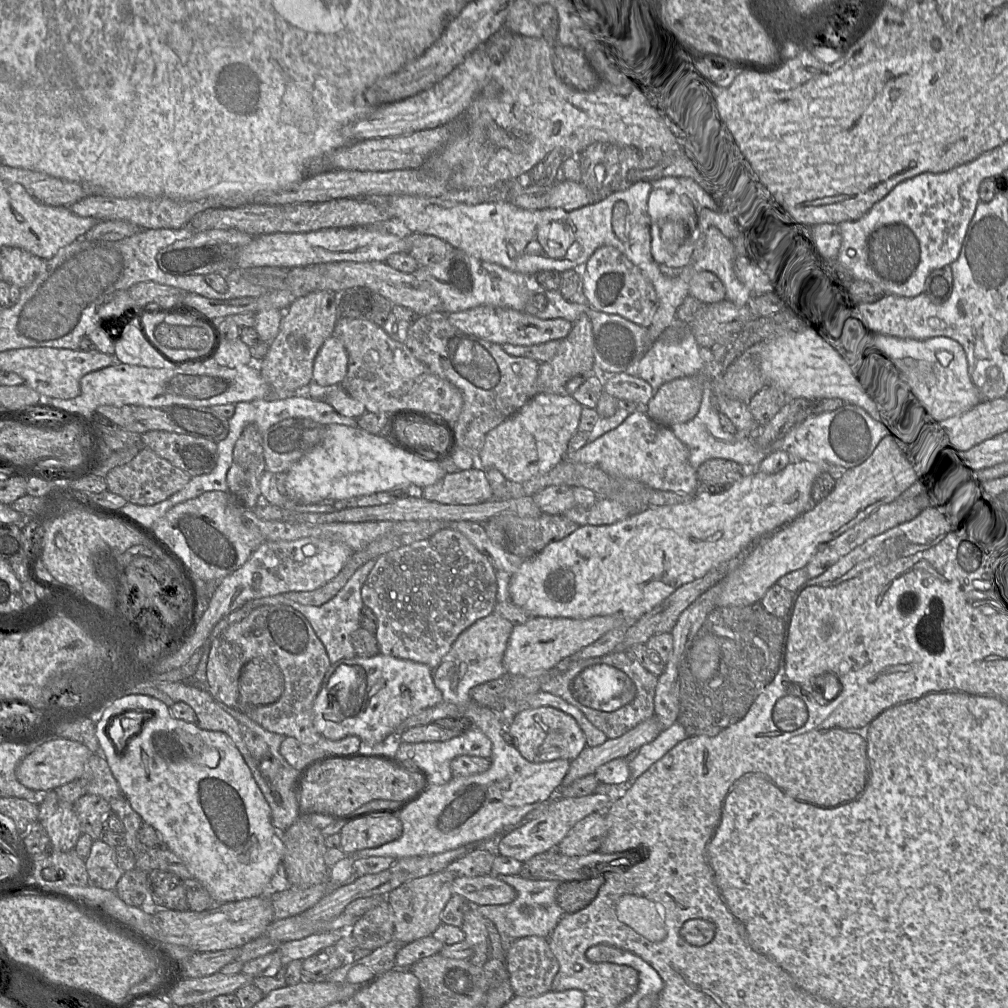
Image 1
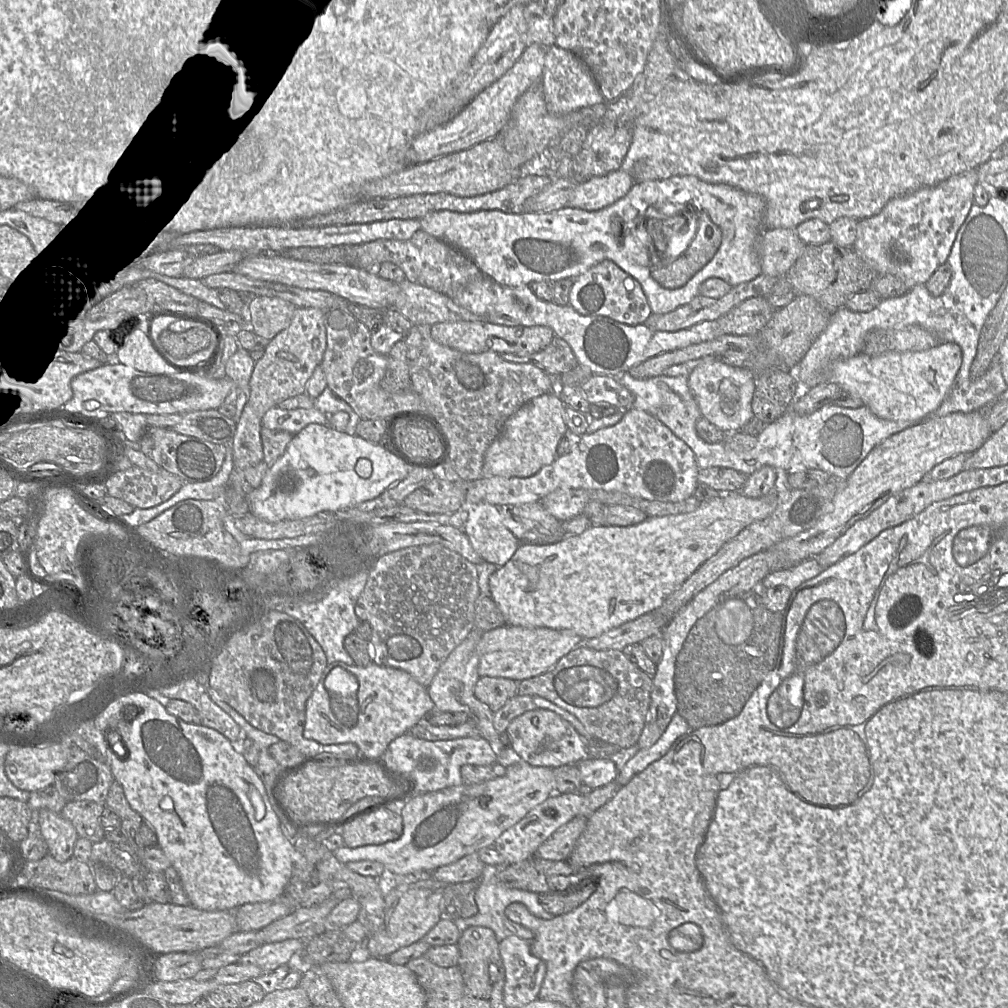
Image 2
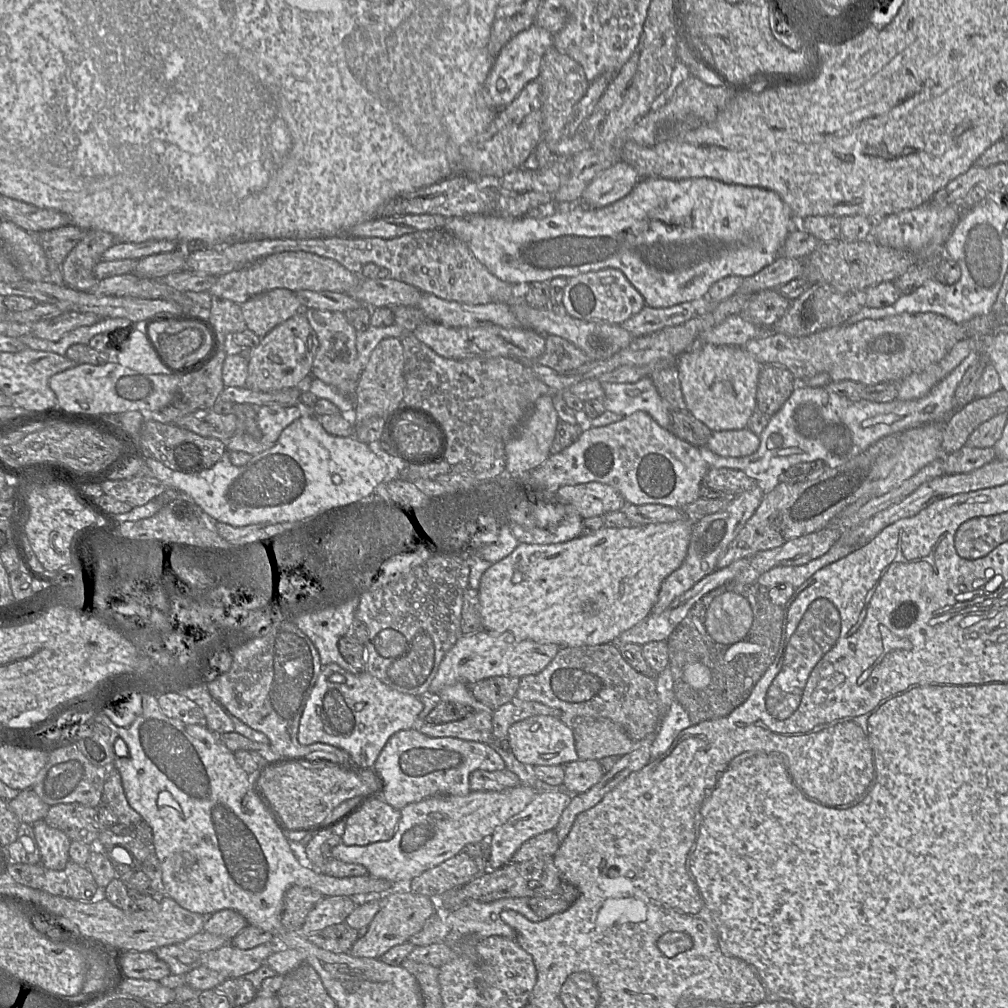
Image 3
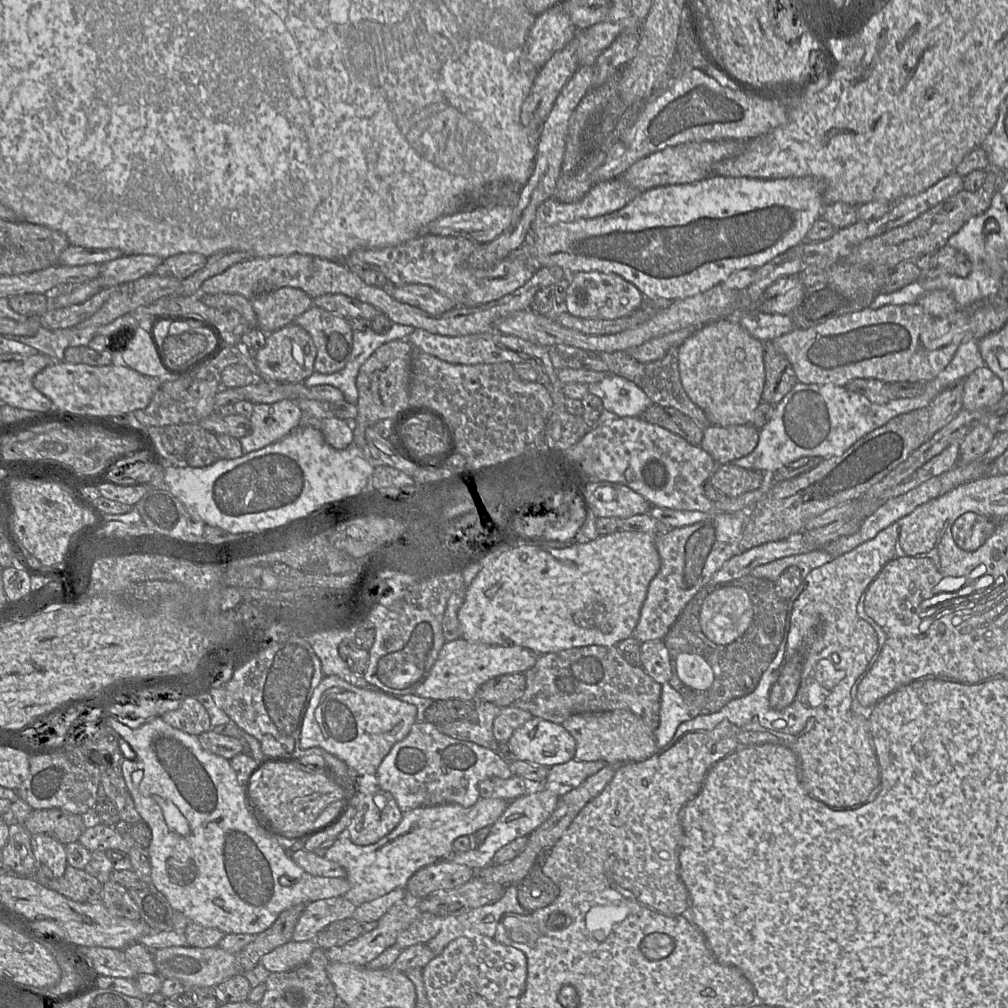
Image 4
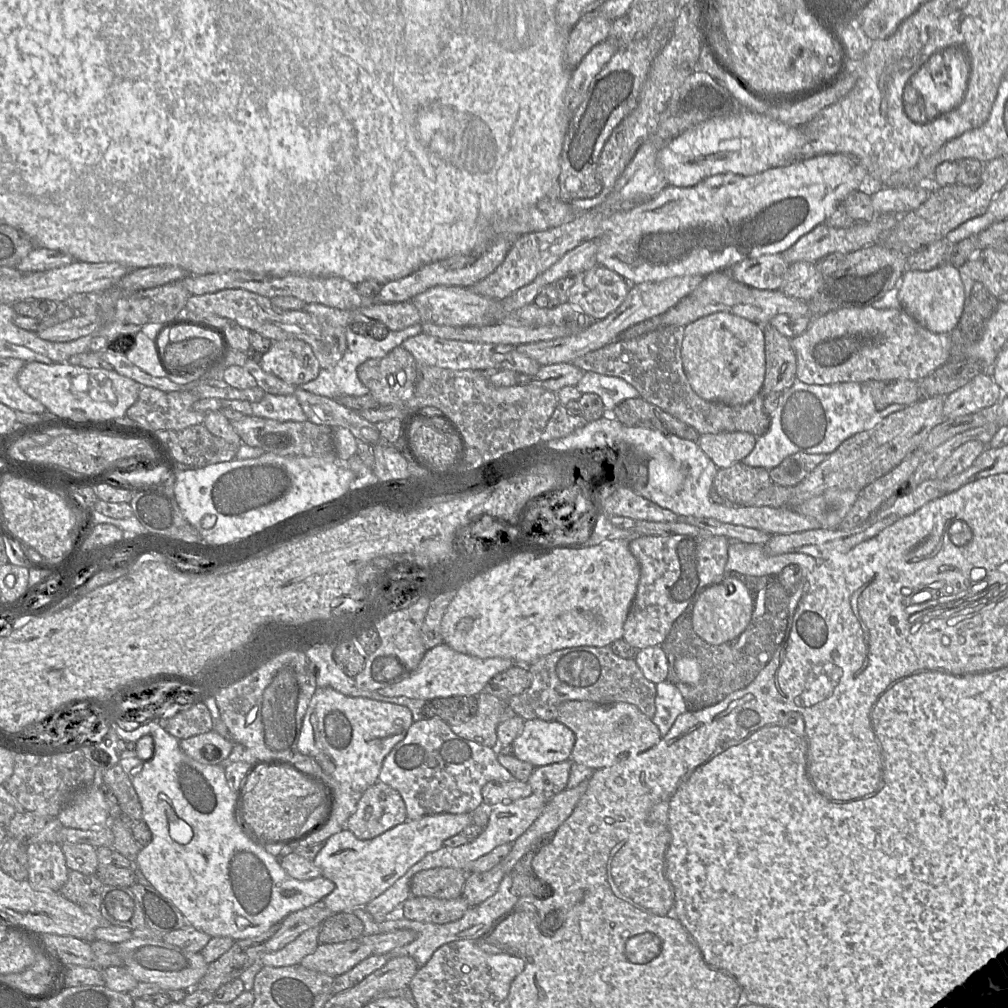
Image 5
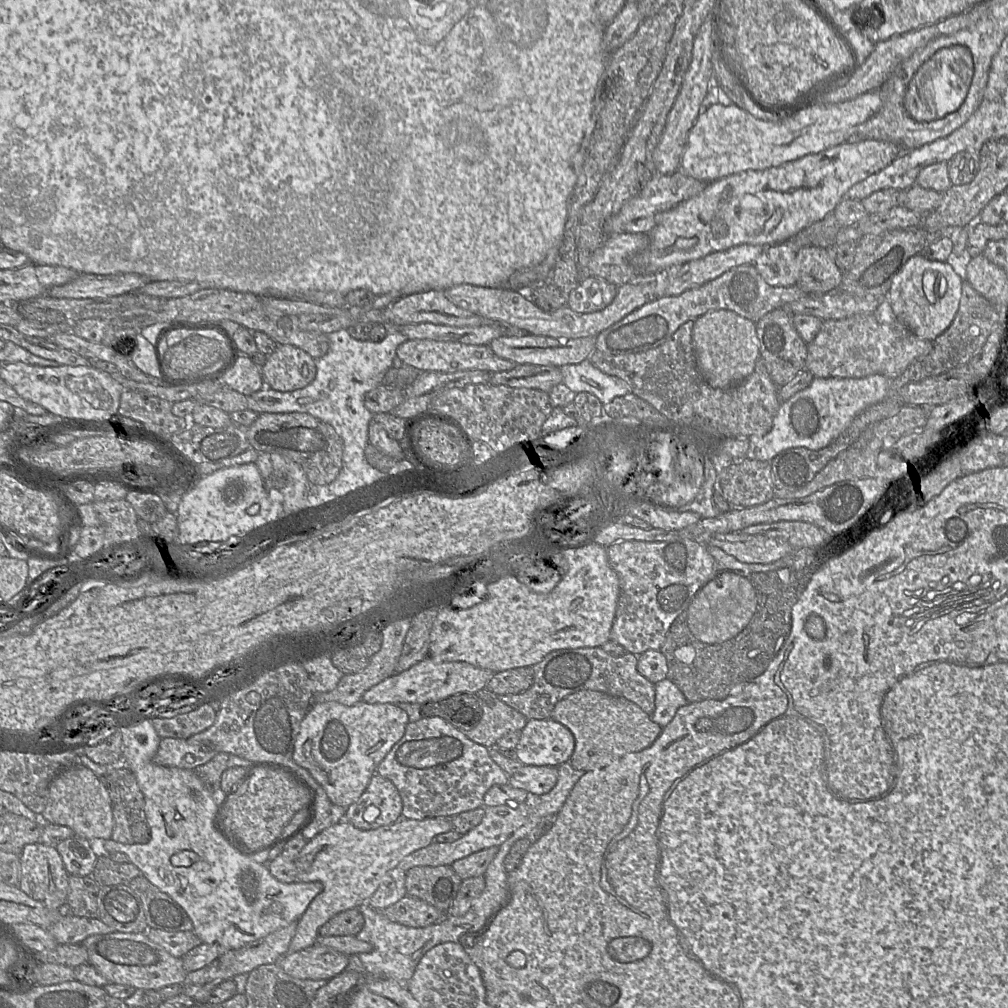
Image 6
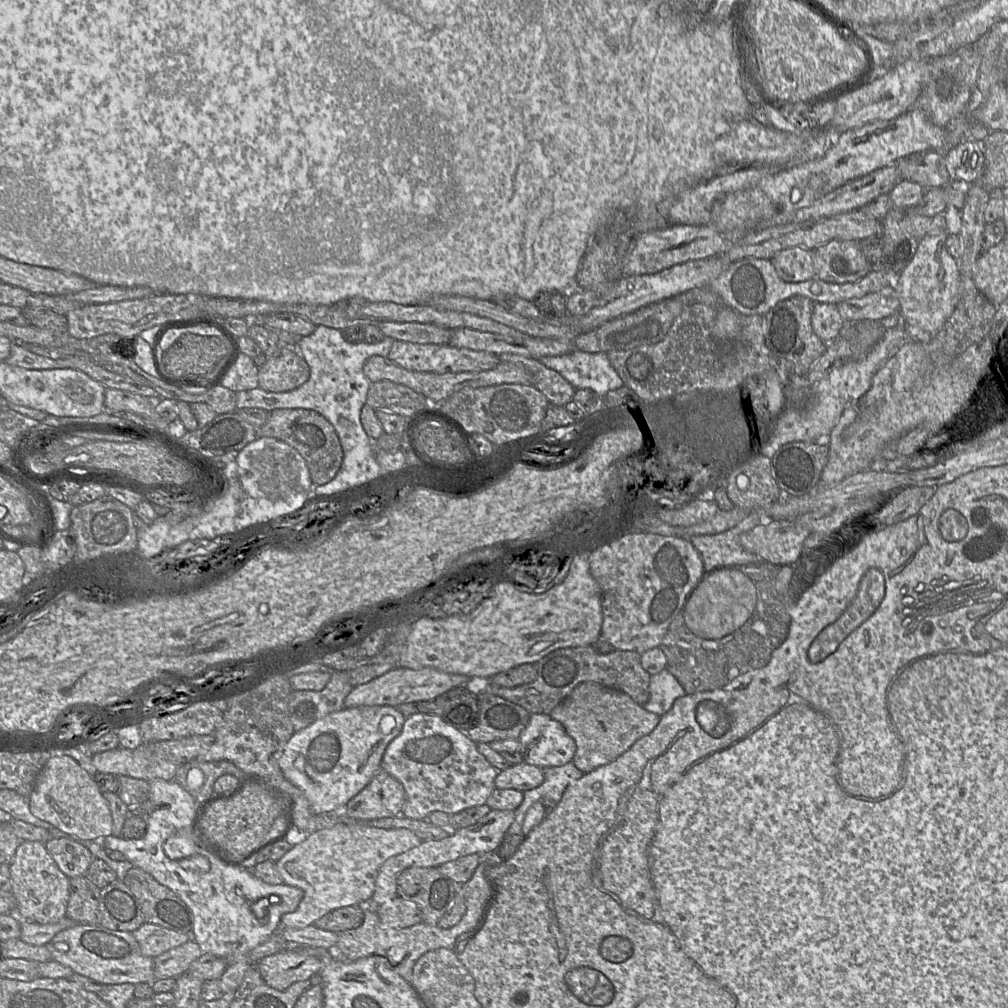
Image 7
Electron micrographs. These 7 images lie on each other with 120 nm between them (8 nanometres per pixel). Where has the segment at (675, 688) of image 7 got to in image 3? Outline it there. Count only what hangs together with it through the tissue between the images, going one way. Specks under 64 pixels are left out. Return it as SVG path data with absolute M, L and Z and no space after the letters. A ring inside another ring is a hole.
M675 699L654 734L650 750L651 760L663 754L671 746L678 734L691 725L692 722L687 711Z

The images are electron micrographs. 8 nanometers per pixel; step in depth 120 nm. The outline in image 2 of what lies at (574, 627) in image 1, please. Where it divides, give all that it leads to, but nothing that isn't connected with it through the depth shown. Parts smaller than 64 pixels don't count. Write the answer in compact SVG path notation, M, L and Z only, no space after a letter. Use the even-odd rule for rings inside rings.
M503 625L484 632L476 646L480 677L503 677L520 682L549 671L563 656L584 640L570 630L524 628Z

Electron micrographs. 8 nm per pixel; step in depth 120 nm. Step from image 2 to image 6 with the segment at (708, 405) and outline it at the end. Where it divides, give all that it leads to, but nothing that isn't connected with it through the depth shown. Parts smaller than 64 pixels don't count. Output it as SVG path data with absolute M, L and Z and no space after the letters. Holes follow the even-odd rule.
M714 310L697 318L692 336L697 367L713 388L725 389L742 382L760 358L755 323L730 310Z

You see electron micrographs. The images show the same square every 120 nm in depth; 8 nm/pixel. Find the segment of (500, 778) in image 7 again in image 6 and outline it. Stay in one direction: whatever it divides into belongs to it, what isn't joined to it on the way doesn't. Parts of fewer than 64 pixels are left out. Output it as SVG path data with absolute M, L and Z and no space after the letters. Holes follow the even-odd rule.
M522 765L522 767L509 777L509 785L524 789L535 795L550 792L558 780L556 766Z

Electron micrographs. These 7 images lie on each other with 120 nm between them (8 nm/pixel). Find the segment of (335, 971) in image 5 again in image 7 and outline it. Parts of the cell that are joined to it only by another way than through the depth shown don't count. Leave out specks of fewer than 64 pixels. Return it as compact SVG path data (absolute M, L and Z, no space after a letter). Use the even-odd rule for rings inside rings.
M293 945L259 960L259 972L268 986L285 990L293 983L319 974L323 967L322 961L298 947L300 946Z

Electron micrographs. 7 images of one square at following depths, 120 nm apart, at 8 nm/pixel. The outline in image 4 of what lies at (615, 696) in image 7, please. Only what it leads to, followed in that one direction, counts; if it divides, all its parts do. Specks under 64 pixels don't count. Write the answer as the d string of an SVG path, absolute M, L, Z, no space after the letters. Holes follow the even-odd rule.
M630 710L576 714L561 725L576 741L574 760L577 761L604 761L607 765L637 763L650 758L658 750L654 731Z

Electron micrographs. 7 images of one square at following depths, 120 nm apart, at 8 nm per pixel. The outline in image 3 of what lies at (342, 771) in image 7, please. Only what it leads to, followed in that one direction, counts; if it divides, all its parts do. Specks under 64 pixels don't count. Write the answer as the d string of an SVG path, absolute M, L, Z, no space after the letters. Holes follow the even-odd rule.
M331 663L322 667L308 697L298 741L303 746L329 744L346 751L353 761L373 766L390 737L413 728L423 707L419 697L398 692L367 671L351 673Z

